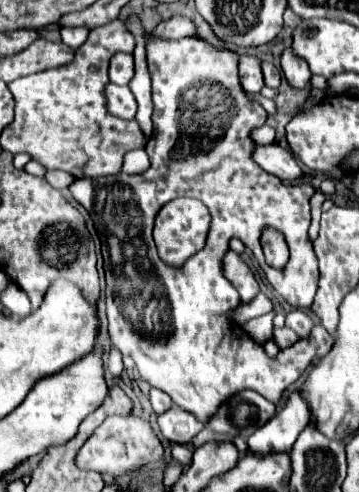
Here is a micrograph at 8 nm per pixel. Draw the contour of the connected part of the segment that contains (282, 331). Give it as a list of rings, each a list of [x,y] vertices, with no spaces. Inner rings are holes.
[[[274,328],[273,336],[275,336],[275,342],[279,348],[289,348],[299,340],[297,334],[293,334],[289,328]]]

